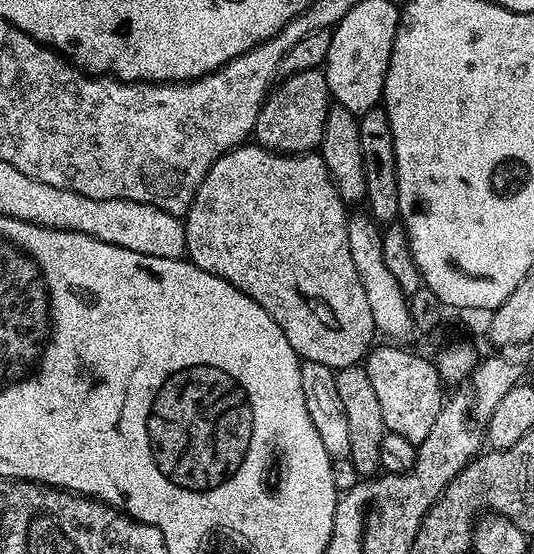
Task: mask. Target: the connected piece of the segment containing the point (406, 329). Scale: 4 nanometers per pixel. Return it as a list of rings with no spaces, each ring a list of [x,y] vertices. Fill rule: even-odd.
[[[353,210],[348,216],[350,257],[354,261],[354,269],[358,269],[362,289],[366,289],[366,302],[370,305],[370,313],[374,313],[374,325],[381,336],[385,335],[388,338],[385,340],[404,341],[400,339],[408,339],[414,335],[408,308],[408,296],[402,293],[402,289],[398,289],[398,281],[394,281],[389,267],[386,266],[386,260],[382,257],[381,228],[367,210],[356,210]]]

